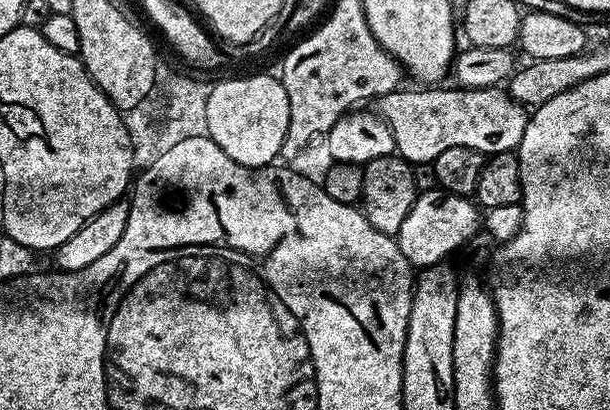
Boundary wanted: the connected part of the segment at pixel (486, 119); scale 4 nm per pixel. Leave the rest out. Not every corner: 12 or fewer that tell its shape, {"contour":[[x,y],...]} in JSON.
{"contour":[[501,87],[396,88],[375,112],[413,165],[517,150],[531,113]]}

